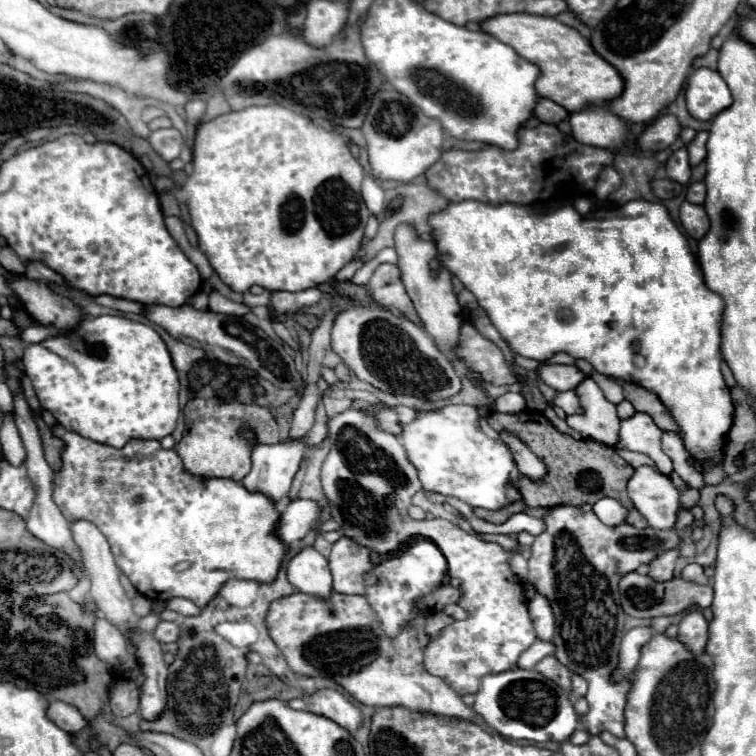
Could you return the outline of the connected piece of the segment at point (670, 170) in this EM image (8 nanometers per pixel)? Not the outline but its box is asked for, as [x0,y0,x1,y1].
[665,149,691,185]

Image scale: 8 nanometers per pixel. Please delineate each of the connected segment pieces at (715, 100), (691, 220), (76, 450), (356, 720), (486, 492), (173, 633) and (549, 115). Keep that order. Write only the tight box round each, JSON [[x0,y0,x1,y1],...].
[[687,67,731,121],[681,201,709,239],[53,423,285,607],[289,689,365,733],[397,405,513,511],[153,621,179,643],[533,99,569,125]]

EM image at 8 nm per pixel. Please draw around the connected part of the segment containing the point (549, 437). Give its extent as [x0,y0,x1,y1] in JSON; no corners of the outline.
[489,411,647,527]

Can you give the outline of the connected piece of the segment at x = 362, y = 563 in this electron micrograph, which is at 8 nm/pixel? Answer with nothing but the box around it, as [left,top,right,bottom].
[329,537,373,595]

